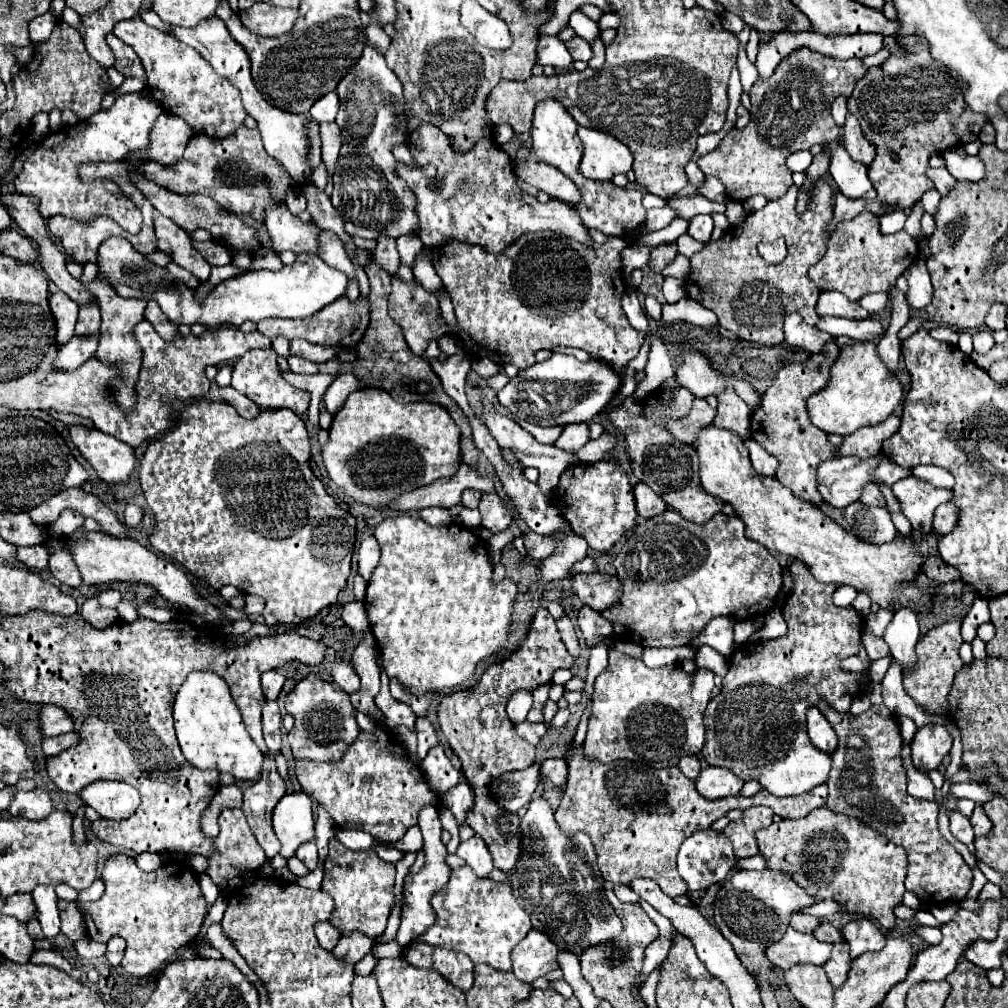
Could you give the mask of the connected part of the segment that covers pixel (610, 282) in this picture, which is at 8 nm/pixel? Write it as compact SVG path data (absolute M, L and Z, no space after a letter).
M535 232L525 234L515 240L503 254L487 254L469 244L451 242L439 246L437 266L443 286L451 294L457 330L461 348L469 354L471 360L489 356L495 364L513 364L519 370L535 364L537 350L553 350L555 346L573 346L591 354L591 358L605 362L619 376L625 374L625 364L637 356L643 346L643 332L635 330L623 308L621 296L627 290L625 278L621 280L621 250L627 246L625 238L609 236L605 244L579 244L557 232Z

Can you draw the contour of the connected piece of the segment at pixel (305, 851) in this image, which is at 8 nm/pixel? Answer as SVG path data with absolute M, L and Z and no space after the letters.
M315 842L303 844L303 848L299 848L295 856L307 866L309 872L313 872L313 870L317 868L317 864L319 864L319 856L317 856L317 846L315 846Z

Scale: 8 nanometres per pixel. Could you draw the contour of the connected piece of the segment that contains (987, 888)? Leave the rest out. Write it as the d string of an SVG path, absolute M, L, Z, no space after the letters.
M988 882L986 883L986 885L983 887L983 889L979 894L978 902L980 903L984 902L987 899L1000 901L1001 897L1002 897L1001 889L997 885Z

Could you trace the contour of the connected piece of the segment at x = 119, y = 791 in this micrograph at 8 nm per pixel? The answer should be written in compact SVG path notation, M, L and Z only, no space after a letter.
M91 782L79 792L83 804L95 808L103 818L123 820L129 818L139 806L139 792L125 782Z

